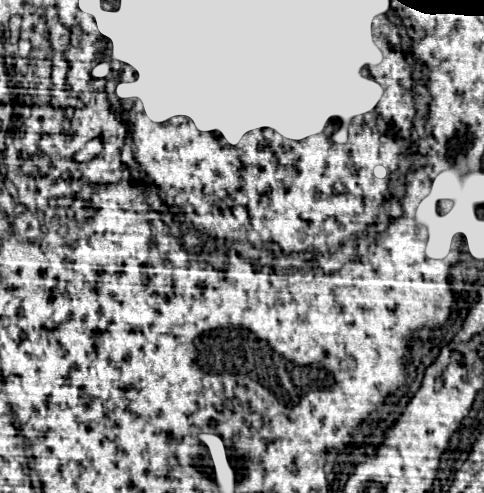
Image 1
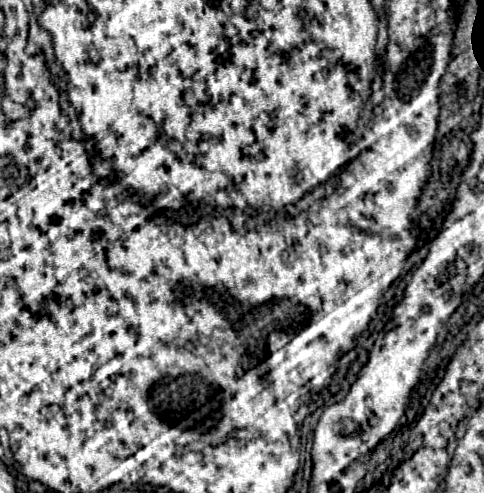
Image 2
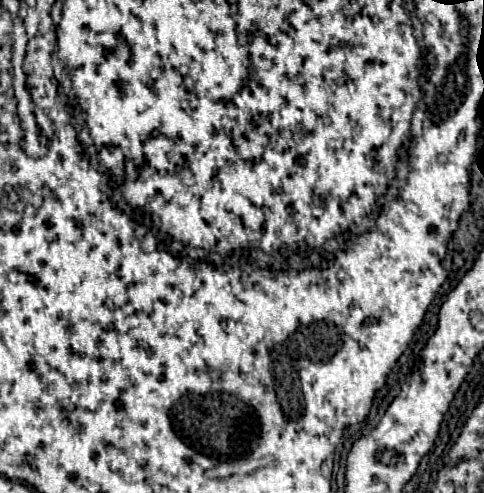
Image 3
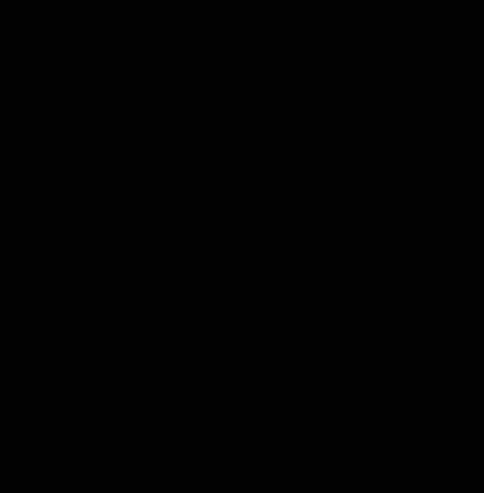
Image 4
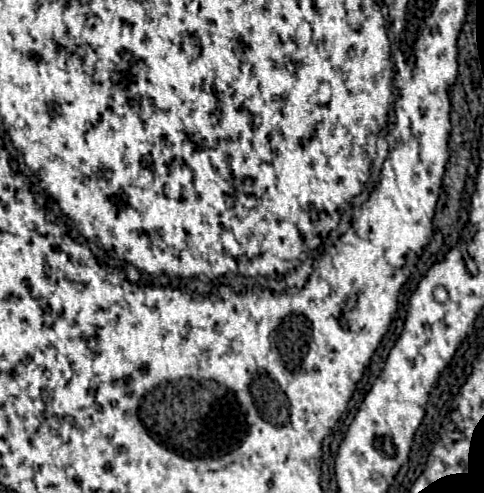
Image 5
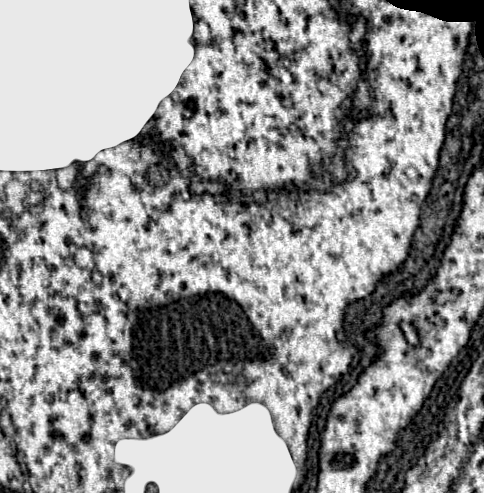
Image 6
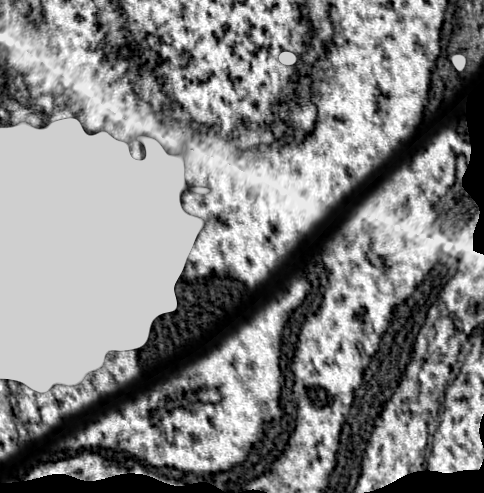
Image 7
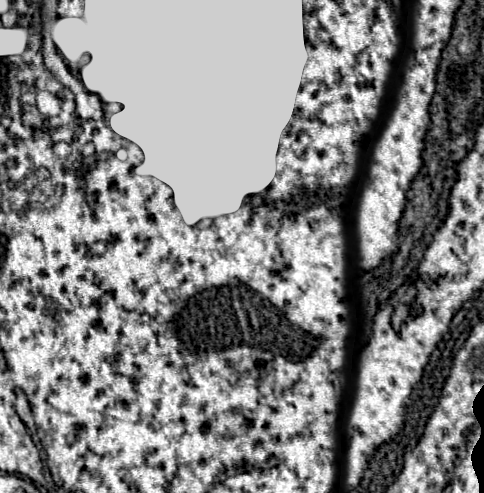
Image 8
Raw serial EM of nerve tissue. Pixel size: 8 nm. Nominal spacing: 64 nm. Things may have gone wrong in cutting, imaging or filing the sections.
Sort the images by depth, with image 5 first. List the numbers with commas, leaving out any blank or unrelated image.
5, 3, 2, 1, 8, 6, 7

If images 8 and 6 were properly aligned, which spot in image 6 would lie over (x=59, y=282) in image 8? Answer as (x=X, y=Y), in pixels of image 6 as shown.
(x=45, y=293)

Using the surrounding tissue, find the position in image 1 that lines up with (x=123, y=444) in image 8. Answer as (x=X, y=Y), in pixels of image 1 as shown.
(x=116, y=473)

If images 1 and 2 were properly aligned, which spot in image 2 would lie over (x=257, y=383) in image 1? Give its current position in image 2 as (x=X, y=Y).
(x=218, y=322)

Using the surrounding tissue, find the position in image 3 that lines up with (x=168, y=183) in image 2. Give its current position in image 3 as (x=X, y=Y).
(x=197, y=207)

